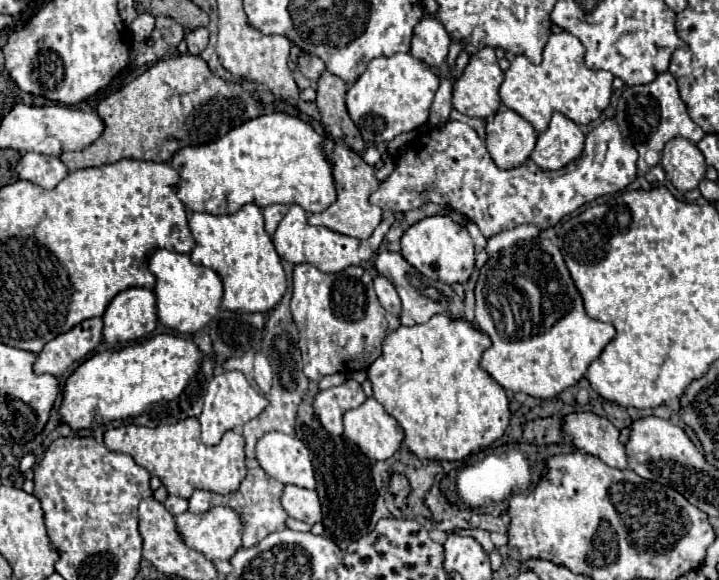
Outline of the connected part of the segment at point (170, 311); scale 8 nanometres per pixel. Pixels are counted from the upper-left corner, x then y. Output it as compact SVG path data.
M155 250L149 258L149 270L157 280L153 292L157 296L157 318L163 326L181 334L193 334L217 316L223 298L223 286L221 278L213 270L197 266L187 254L171 250Z

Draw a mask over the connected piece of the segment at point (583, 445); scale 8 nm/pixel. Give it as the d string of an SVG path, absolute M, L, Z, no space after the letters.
M571 412L563 416L561 430L571 436L575 448L601 458L605 464L625 470L625 446L619 442L619 430L595 412Z

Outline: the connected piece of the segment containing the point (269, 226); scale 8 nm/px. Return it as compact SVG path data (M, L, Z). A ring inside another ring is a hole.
M273 204L273 206L265 206L263 208L263 220L265 220L265 232L269 236L275 234L279 222L283 220L283 216L287 214L289 206L287 204Z

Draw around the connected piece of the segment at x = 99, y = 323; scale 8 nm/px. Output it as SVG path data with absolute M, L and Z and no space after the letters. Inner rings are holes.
M89 318L65 334L49 340L37 354L33 364L35 374L59 376L75 362L81 362L101 340L103 340L103 320Z

